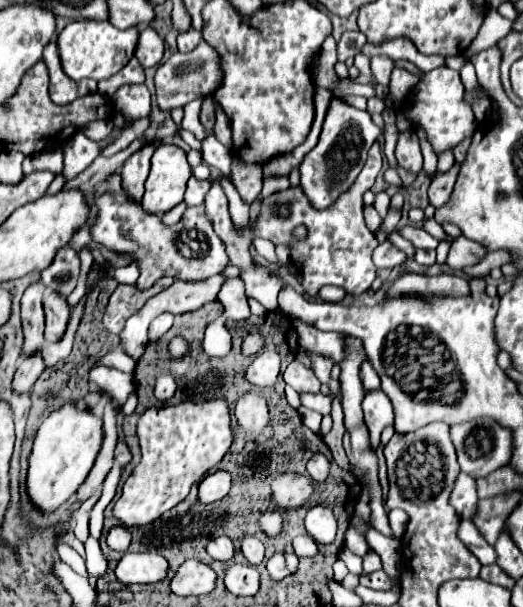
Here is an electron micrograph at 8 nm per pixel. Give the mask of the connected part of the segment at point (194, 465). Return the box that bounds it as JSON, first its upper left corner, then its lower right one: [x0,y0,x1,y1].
[114,399,232,525]

